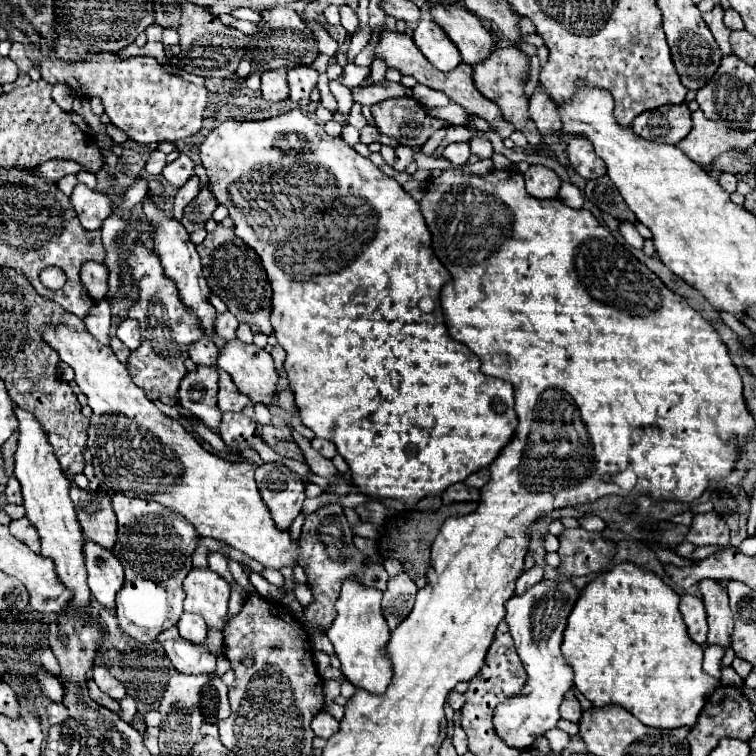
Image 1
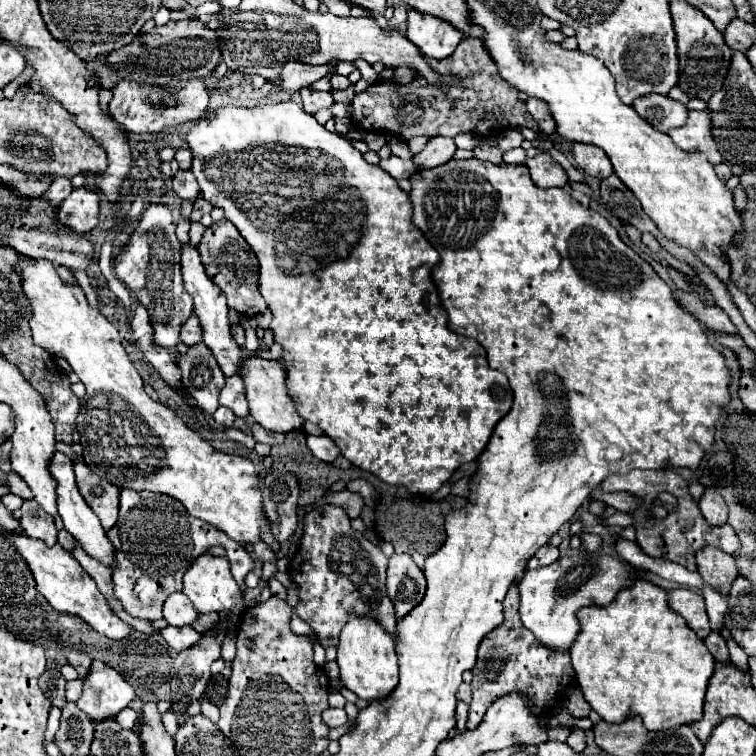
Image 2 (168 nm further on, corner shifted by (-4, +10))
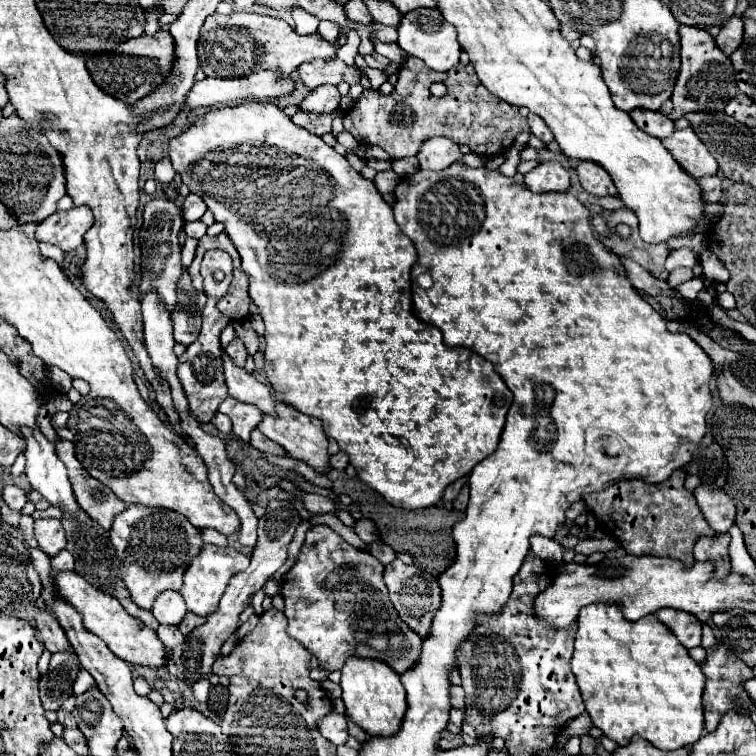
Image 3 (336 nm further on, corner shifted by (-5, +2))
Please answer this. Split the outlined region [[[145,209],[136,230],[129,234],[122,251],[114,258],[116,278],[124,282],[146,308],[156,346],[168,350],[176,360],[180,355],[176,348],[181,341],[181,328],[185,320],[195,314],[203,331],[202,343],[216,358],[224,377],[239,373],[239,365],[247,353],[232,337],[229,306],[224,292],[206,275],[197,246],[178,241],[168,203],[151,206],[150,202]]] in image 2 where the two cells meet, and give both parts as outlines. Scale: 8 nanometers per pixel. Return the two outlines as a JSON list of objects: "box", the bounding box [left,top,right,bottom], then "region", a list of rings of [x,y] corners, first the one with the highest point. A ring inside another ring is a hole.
[{"box":[113,203,193,359],"region":[[[168,203],[164,204],[148,204],[142,213],[142,218],[136,226],[136,230],[131,232],[130,238],[126,240],[126,244],[122,246],[122,251],[114,258],[113,269],[116,278],[124,282],[127,286],[127,289],[136,294],[138,302],[146,308],[149,317],[150,324],[153,328],[153,342],[158,347],[163,347],[165,350],[168,350],[173,356],[173,359],[179,357],[177,345],[181,341],[181,328],[190,316],[193,314],[193,300],[192,297],[186,293],[184,289],[183,278],[181,273],[181,249],[182,245],[176,236],[175,233],[175,223],[172,220],[173,216],[170,212]]]},{"box":[181,243,247,377],"region":[[[192,243],[182,245],[181,273],[184,289],[186,289],[186,293],[189,294],[193,300],[193,314],[196,315],[202,327],[202,343],[206,344],[206,347],[212,352],[214,358],[216,358],[219,368],[221,368],[222,373],[224,373],[224,377],[239,373],[239,365],[247,354],[246,350],[238,346],[238,343],[235,342],[234,337],[232,337],[227,298],[224,292],[222,292],[222,289],[214,285],[212,280],[206,275],[199,250],[197,246],[192,246]]]}]

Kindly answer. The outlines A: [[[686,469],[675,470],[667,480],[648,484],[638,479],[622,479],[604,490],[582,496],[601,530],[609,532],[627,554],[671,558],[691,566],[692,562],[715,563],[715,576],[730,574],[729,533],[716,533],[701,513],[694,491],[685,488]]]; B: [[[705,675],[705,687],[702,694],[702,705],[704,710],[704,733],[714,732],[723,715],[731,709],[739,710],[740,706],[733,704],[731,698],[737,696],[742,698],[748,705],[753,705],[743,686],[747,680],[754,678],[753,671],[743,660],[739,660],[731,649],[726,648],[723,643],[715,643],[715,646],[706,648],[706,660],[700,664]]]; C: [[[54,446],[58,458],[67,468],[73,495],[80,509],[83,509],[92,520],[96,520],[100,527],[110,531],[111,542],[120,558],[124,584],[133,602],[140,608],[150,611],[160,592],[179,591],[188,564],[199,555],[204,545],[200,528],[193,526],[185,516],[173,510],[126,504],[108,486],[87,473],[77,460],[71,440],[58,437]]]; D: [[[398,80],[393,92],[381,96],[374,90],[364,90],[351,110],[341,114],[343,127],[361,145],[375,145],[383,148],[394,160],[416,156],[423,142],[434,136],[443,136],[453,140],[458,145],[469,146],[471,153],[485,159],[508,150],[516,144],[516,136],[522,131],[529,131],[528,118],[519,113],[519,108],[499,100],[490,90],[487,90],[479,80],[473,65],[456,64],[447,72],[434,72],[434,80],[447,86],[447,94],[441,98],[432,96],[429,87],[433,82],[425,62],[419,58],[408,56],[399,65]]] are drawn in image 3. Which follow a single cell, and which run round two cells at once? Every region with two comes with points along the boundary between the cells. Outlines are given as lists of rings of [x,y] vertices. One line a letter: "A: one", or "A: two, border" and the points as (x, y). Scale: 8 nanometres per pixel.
A: two, border (716, 533), (712, 535), (702, 534), (694, 542), (692, 547), (694, 560)
B: one
C: two, border (128, 505), (114, 518), (110, 531)
D: one

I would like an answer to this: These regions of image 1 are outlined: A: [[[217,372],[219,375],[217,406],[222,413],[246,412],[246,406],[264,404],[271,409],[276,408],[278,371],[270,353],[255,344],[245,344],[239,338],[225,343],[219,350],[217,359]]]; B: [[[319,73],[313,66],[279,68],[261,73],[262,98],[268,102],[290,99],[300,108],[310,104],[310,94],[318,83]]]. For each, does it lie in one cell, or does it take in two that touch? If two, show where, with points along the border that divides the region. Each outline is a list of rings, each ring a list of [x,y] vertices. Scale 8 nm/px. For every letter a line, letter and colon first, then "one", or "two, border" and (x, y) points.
A: two, border (217, 369), (222, 369), (229, 376), (234, 387), (249, 399), (250, 405)
B: two, border (287, 69), (286, 78), (289, 97)

